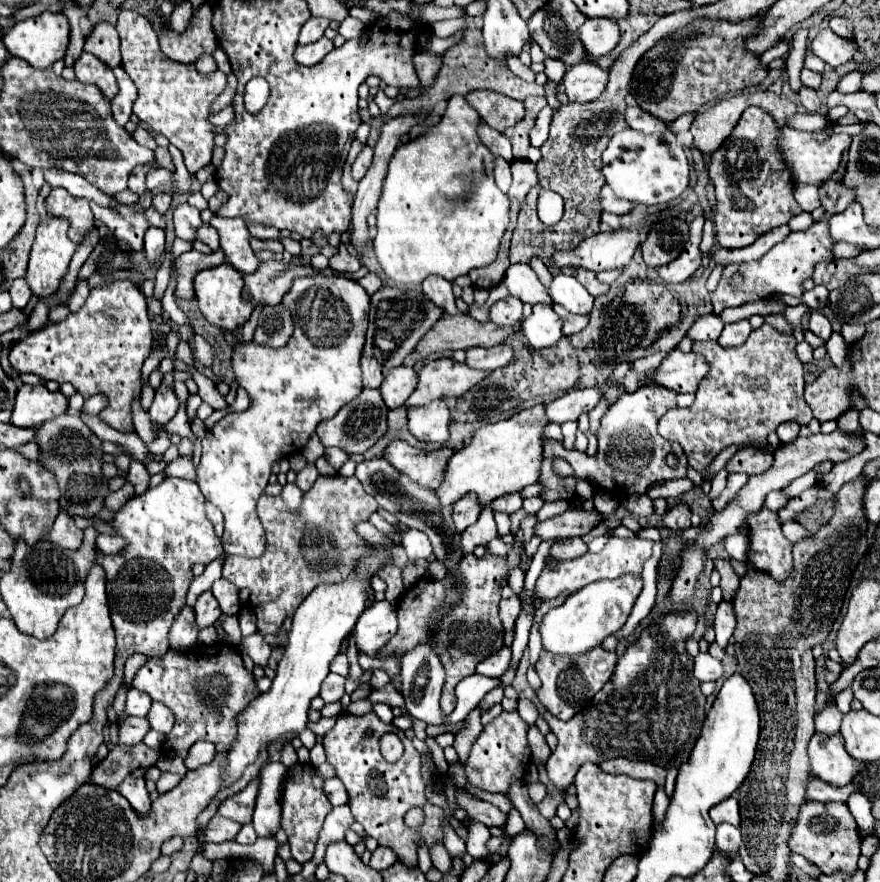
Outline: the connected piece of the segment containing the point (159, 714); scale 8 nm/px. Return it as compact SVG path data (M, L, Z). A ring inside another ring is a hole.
M152 702L152 708L148 712L148 722L150 722L152 730L162 732L162 734L168 734L172 730L172 726L174 726L172 712L168 712L166 706L160 704L160 702Z

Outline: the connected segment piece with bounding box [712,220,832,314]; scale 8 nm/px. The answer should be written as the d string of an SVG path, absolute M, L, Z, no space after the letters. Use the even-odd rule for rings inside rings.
M820 220L814 222L808 230L802 232L790 232L788 238L780 244L776 244L774 248L770 248L760 260L756 262L746 262L746 264L728 264L722 272L720 284L718 288L712 292L712 306L714 306L714 314L720 314L724 308L730 306L742 306L748 302L756 302L760 298L770 298L776 294L792 294L792 296L802 296L804 294L804 280L808 280L812 276L812 266L816 262L826 262L832 260L830 254L830 246L832 246L832 238L828 234L828 222ZM734 272L742 272L744 276L744 286L740 292L734 292L728 286L728 280Z

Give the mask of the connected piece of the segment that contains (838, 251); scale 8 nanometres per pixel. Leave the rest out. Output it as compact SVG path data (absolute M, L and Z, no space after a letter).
M846 242L835 243L832 247L832 253L836 259L838 258L852 258L863 252L861 248Z

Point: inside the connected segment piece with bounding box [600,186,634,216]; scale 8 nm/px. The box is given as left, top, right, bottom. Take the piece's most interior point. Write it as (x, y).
(609, 202)

